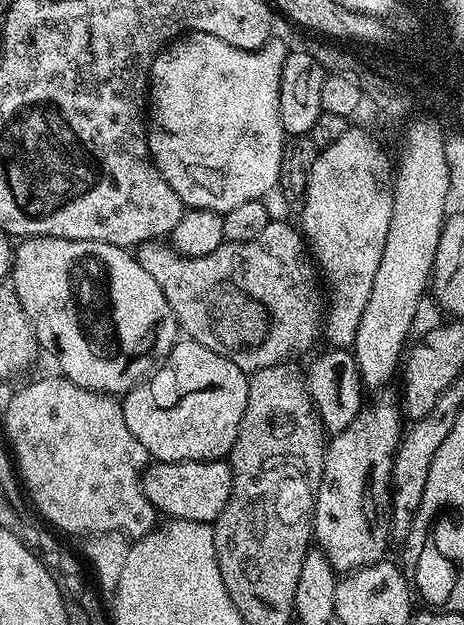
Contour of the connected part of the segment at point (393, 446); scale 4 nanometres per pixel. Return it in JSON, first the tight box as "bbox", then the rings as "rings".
{"bbox":[313,394,404,573],"rings":[[[384,394],[363,407],[352,424],[344,432],[333,435],[327,445],[321,486],[314,505],[313,537],[335,573],[354,573],[387,555],[391,470],[403,433],[404,416],[397,397]]]}

